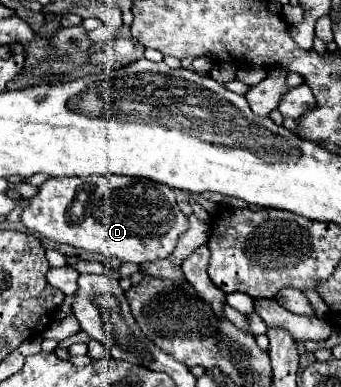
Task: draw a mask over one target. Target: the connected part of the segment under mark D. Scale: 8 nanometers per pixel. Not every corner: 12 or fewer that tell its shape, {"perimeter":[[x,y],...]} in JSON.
{"perimeter":[[49,177],[21,221],[137,265],[169,257],[187,217],[171,187]]}

